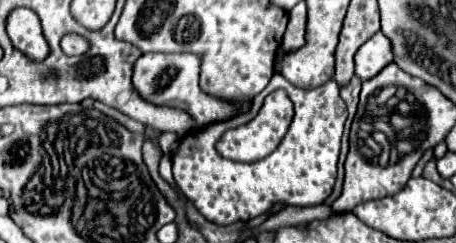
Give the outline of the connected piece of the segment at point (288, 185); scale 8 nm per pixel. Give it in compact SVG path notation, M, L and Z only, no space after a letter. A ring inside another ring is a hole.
M275 74L267 88L255 96L253 106L235 118L223 120L219 124L209 124L189 136L183 136L179 150L173 156L173 178L181 192L195 204L195 208L215 224L233 224L245 222L259 214L265 214L275 202L285 202L287 206L315 206L325 202L331 194L335 176L337 176L337 158L341 146L343 124L347 120L345 102L339 98L339 86L335 80L325 82L323 86L303 90L293 86L281 74ZM283 88L291 102L295 104L295 116L279 148L257 162L233 162L223 158L215 150L215 142L229 128L241 126L255 116L267 94Z

